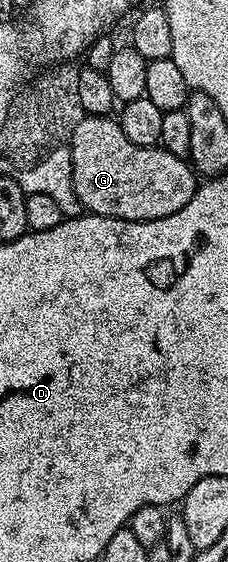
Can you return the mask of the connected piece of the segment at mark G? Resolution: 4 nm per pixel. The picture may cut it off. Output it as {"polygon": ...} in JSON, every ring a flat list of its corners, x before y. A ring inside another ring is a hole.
{"polygon":[[85,115,77,123,69,144,73,191,87,213,126,221,152,221,181,211,193,199,197,188,194,168,168,149,129,143,114,116]]}

